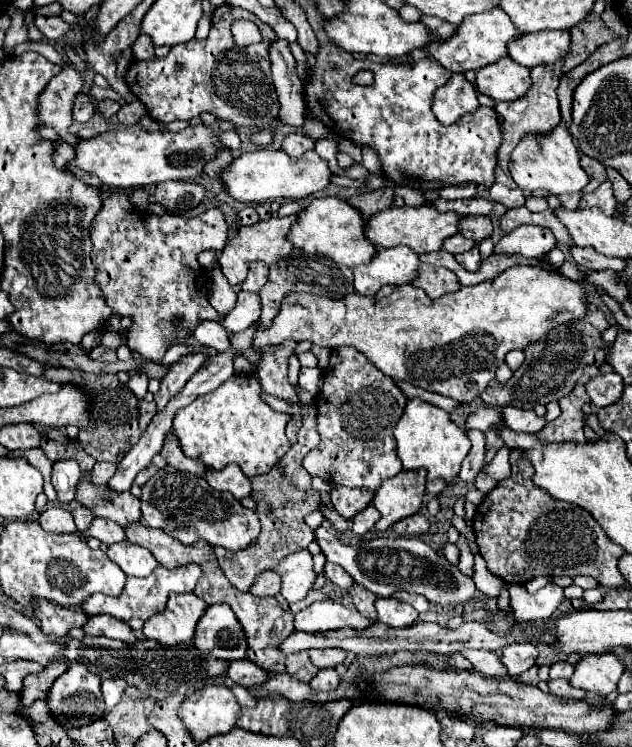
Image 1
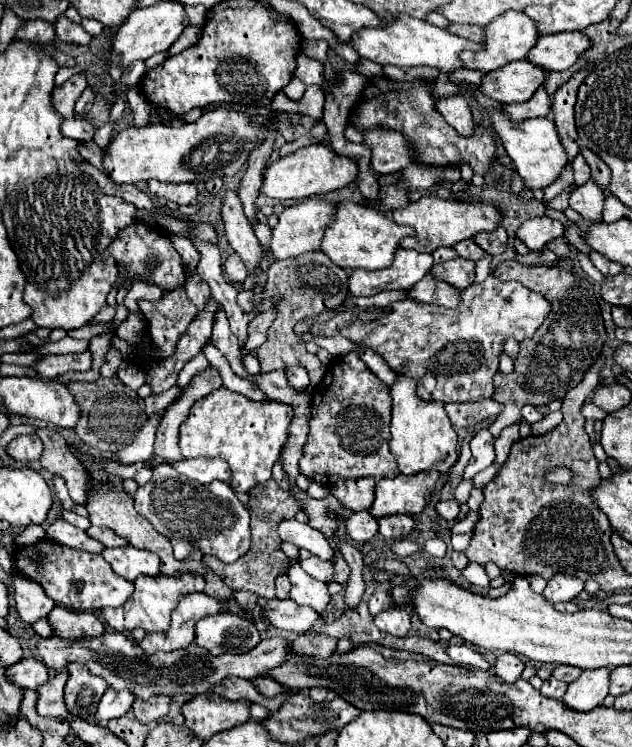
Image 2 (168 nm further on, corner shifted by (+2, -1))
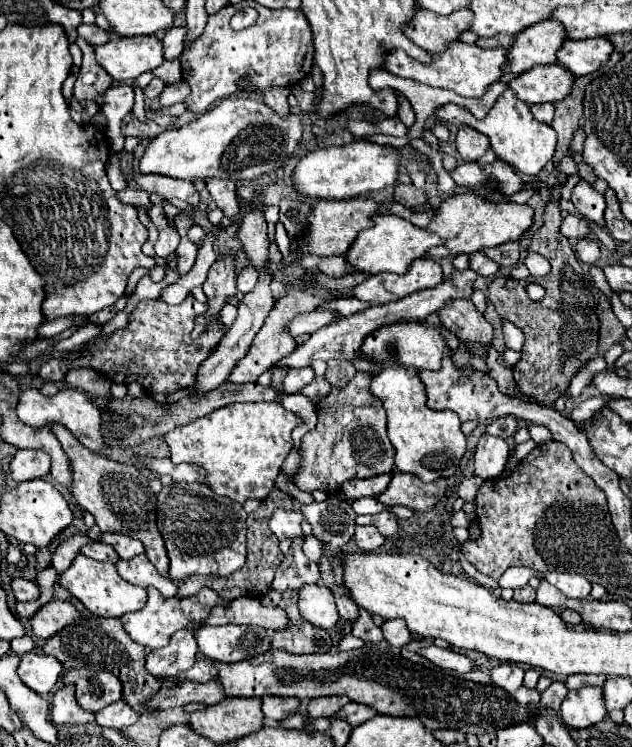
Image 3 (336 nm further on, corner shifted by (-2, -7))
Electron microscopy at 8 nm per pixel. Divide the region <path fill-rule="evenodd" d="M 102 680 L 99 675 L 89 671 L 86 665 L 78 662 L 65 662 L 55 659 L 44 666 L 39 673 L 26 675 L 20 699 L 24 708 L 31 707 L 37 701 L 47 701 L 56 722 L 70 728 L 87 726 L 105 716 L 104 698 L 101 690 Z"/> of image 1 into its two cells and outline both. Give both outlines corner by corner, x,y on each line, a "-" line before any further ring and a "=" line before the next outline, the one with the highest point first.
55,659
52,664
44,666
39,673
26,675
22,692
20,692
24,708
31,707
37,701
47,701
52,684
55,684
55,680
67,671
68,664
68,662
=
70,662
67,671
55,680
55,684
52,684
51,692
48,695
48,706
56,722
66,727
66,730
70,730
70,728
87,726
87,724
105,716
104,709
106,707
101,684
102,680
99,675
89,671
86,665

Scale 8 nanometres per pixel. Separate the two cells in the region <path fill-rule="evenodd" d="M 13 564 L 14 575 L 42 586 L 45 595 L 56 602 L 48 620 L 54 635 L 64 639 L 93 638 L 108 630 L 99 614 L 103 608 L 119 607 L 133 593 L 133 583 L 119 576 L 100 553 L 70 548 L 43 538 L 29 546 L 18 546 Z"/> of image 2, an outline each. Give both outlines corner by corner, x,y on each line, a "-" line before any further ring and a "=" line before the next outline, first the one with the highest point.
43,538
29,546
18,546
13,564
14,575
42,586
56,605
77,611
100,613
103,608
119,607
133,593
133,583
119,576
100,553
70,548
=
55,605
48,614
54,635
64,639
93,638
108,630
97,612
70,610

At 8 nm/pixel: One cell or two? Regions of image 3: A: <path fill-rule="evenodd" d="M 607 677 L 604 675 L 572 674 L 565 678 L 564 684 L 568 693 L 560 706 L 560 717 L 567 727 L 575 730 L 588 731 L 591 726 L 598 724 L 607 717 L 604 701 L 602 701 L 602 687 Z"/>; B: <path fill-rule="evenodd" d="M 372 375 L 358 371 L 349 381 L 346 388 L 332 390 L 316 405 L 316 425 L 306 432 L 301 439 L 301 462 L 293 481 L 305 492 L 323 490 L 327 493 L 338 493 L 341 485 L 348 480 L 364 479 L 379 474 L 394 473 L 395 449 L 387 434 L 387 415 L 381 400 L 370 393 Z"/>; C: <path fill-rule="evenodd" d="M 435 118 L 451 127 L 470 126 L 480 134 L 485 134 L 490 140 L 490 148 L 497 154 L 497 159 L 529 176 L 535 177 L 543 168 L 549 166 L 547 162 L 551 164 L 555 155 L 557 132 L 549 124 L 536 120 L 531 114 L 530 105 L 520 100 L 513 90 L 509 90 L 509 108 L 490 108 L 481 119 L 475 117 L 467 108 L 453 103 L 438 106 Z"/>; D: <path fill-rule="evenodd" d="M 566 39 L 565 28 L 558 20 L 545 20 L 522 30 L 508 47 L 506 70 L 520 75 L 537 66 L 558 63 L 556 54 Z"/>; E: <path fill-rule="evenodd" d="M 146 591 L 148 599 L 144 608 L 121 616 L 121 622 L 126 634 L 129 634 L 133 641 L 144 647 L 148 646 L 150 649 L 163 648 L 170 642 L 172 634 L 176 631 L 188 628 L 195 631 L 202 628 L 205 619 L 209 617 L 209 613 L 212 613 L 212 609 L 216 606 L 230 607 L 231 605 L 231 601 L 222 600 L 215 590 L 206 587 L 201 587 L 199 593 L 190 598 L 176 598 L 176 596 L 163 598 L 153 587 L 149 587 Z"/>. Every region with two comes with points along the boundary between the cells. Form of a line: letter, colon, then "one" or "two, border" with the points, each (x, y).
A: two, border (602, 686), (589, 685), (568, 690)
B: one
C: one
D: one
E: one

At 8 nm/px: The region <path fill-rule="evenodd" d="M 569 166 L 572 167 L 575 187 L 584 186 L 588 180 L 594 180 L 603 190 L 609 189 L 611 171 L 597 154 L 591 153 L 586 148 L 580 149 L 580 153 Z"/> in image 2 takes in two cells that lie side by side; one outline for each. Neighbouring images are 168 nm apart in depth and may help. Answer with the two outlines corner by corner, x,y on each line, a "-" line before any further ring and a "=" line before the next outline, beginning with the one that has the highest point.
586,148
580,149
580,153
585,157
585,161
589,164
589,167
591,167
592,180
603,190
606,188
609,189
609,183
611,181
611,171
609,167
603,163
603,160
599,159
597,154
591,153
591,151
588,151
=
581,153
575,156
575,159
572,160
569,166
572,167
575,187
584,186
585,182
592,180
591,167
589,167

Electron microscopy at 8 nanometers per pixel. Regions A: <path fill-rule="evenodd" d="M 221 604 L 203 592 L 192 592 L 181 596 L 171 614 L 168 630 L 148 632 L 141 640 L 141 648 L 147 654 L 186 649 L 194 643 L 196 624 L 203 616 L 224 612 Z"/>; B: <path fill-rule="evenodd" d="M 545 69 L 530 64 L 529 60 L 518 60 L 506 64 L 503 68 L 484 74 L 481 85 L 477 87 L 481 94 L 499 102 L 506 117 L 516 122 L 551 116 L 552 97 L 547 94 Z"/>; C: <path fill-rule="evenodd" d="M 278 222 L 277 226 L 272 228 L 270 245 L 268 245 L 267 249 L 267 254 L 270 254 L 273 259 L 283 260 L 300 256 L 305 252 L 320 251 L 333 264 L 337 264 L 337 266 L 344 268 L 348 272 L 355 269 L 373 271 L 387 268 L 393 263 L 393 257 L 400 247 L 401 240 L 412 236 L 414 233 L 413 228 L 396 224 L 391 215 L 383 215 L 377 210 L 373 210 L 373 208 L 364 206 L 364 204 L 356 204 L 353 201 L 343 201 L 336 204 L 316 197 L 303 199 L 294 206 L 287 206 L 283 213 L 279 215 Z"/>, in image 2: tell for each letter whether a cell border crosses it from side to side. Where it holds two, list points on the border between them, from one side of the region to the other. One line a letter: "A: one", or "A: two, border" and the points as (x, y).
A: one
B: two, border (543, 85), (527, 101), (519, 104), (505, 103), (501, 106)
C: two, border (336, 204), (333, 209), (332, 218), (324, 228), (320, 239), (320, 250)

